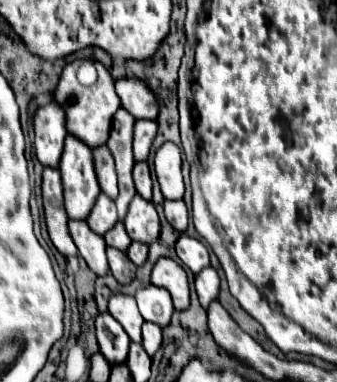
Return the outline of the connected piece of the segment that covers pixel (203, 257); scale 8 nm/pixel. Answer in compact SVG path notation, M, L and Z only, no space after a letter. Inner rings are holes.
M180 235L180 239L176 241L176 255L180 257L180 261L196 275L200 273L204 267L210 265L210 257L208 257L208 249L202 245L202 241L192 239L188 235Z

